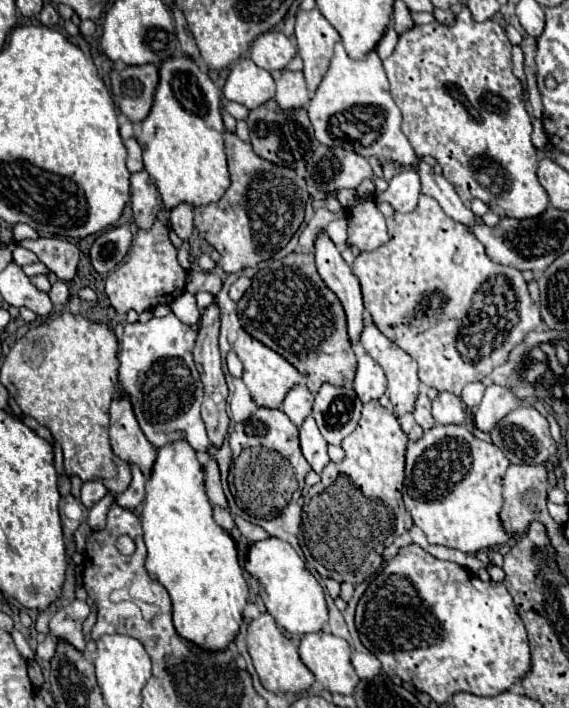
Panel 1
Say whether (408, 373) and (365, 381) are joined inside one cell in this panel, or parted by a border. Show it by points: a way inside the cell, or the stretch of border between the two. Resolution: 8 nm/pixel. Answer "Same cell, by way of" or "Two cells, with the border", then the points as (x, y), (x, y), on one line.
Two cells, with the border (358, 341), (364, 346), (368, 355), (384, 370), (387, 379), (387, 394)

